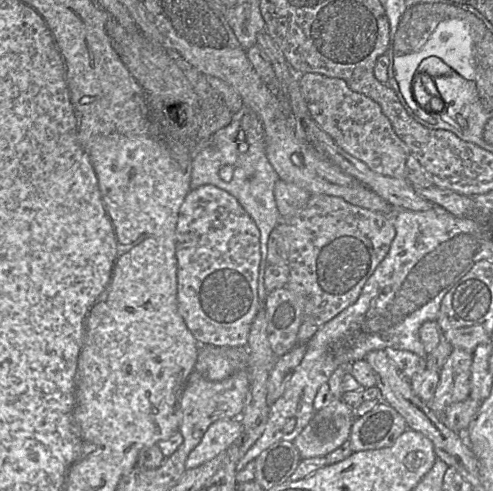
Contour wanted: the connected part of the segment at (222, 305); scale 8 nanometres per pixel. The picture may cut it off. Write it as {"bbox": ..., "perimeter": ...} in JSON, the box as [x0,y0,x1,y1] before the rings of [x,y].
{"bbox":[175,186,262,347],"perimeter":[[[216,186],[191,189],[179,210],[175,250],[178,312],[198,343],[246,347],[252,322],[262,308],[258,297],[260,232],[253,219],[232,195]]]}

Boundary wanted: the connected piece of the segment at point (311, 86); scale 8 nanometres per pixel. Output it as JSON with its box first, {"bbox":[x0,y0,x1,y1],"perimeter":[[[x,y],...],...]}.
{"bbox":[298,72,410,177],"perimeter":[[[312,72],[298,74],[301,92],[312,118],[341,149],[374,172],[405,177],[405,162],[410,150],[397,136],[377,102],[352,90],[344,79]]]}

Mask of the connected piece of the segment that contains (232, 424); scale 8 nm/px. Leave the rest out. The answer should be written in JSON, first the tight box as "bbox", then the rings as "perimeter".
{"bbox":[186,418,241,469],"perimeter":[[[224,418],[212,423],[200,443],[190,452],[186,469],[196,468],[225,452],[239,438],[241,432],[239,418]]]}

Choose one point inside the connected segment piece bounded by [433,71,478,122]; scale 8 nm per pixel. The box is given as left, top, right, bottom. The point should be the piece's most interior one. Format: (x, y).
(454, 91)

